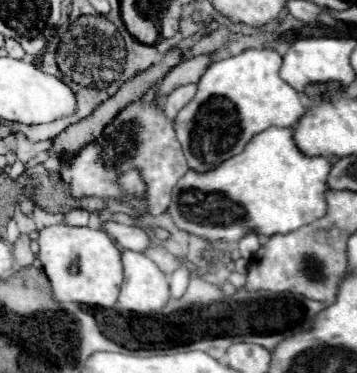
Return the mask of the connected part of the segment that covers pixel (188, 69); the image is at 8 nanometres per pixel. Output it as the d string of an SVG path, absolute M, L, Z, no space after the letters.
M196 55L192 59L184 59L182 63L178 63L162 81L160 85L160 93L168 95L170 91L174 91L178 85L186 85L186 83L198 83L202 73L206 73L208 65L212 63L212 55Z

